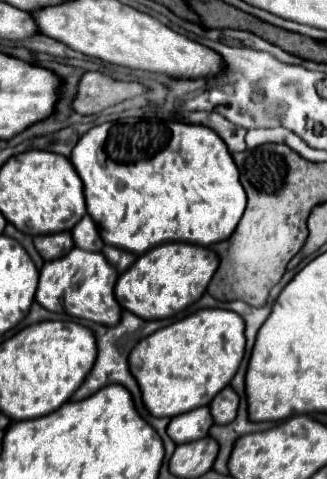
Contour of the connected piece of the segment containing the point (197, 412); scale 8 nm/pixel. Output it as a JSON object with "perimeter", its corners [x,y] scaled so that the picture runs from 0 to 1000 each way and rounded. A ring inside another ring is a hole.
{"perimeter":[[[633,848],[596,852],[584,860],[566,860],[560,868],[523,873],[511,889],[511,906],[535,927],[566,927],[584,919],[609,919],[639,906],[639,894],[651,889],[651,868]]]}

